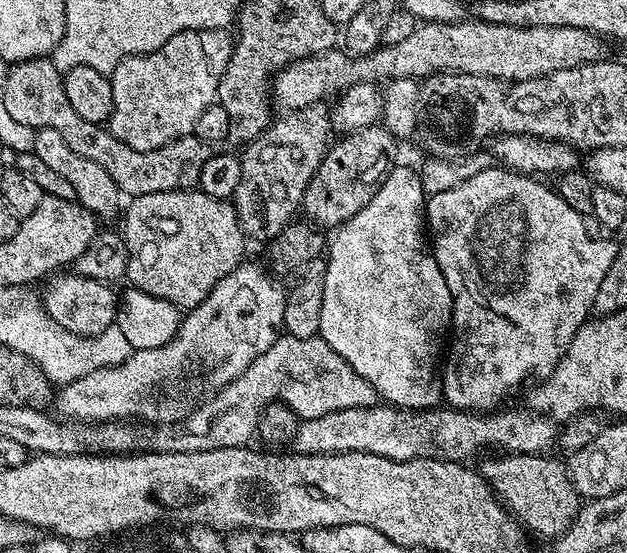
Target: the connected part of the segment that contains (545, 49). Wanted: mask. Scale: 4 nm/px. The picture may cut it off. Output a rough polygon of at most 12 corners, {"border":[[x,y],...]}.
{"border":[[420,22],[365,56],[335,47],[270,85],[287,113],[358,83],[461,72],[533,80],[601,59],[570,26]]}

